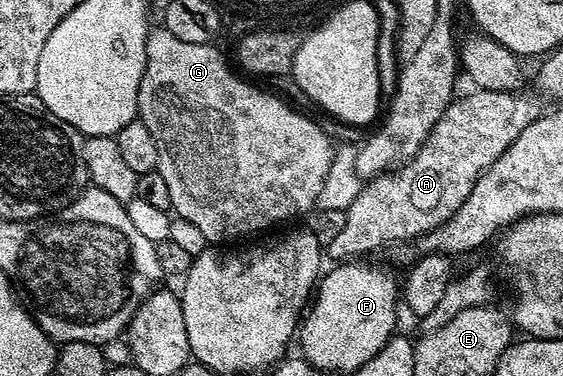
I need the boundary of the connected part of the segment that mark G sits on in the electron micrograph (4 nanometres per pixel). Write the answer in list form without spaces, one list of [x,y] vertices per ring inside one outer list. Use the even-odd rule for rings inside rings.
[[[167,28],[161,30],[153,29],[148,35],[147,56],[148,63],[144,66],[144,79],[140,81],[140,92],[138,94],[138,114],[150,128],[154,140],[158,144],[158,156],[160,157],[160,175],[170,184],[170,200],[172,210],[181,218],[190,220],[202,231],[202,236],[210,244],[232,244],[235,238],[248,238],[259,230],[268,230],[295,214],[304,214],[308,209],[311,211],[316,206],[316,197],[322,192],[322,184],[326,180],[326,172],[330,172],[330,164],[334,153],[334,145],[324,135],[324,130],[316,122],[311,122],[304,114],[291,110],[280,98],[259,90],[247,82],[247,77],[239,78],[234,71],[228,67],[228,62],[215,50],[215,45],[206,42],[187,42],[174,35]]]

